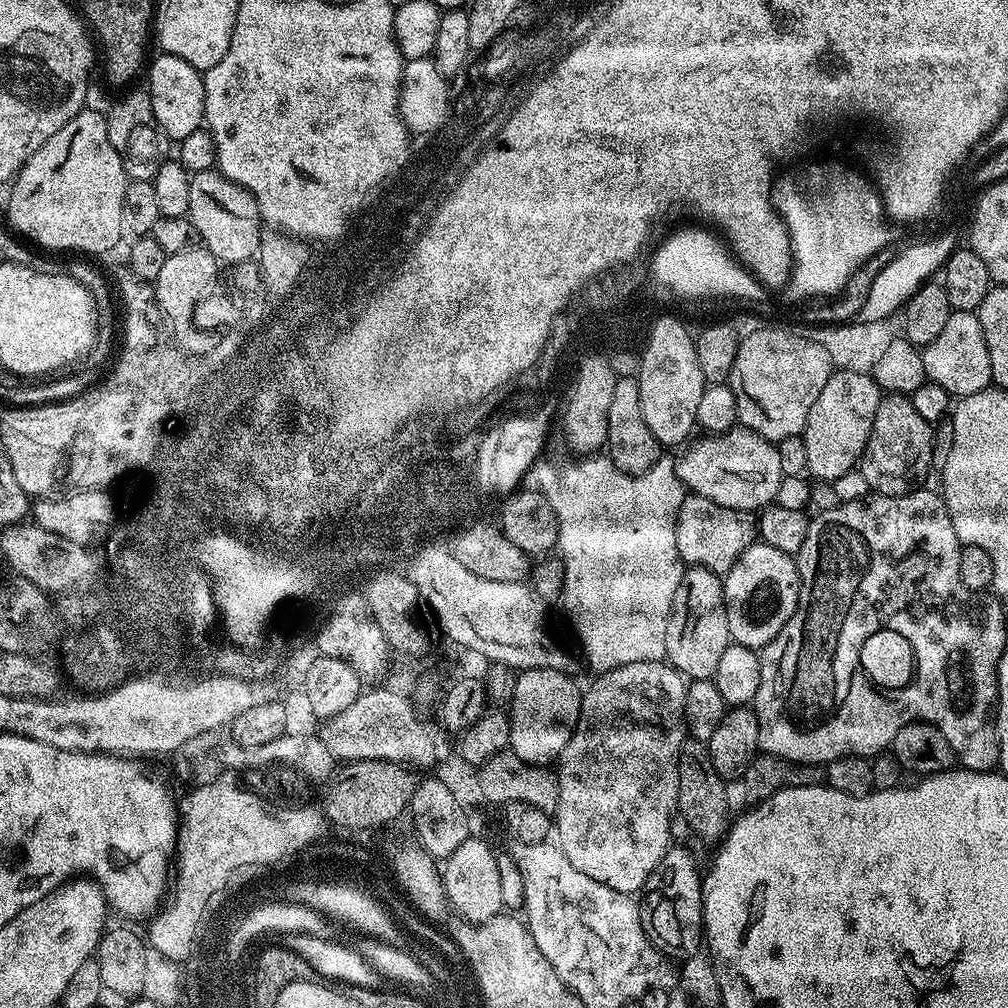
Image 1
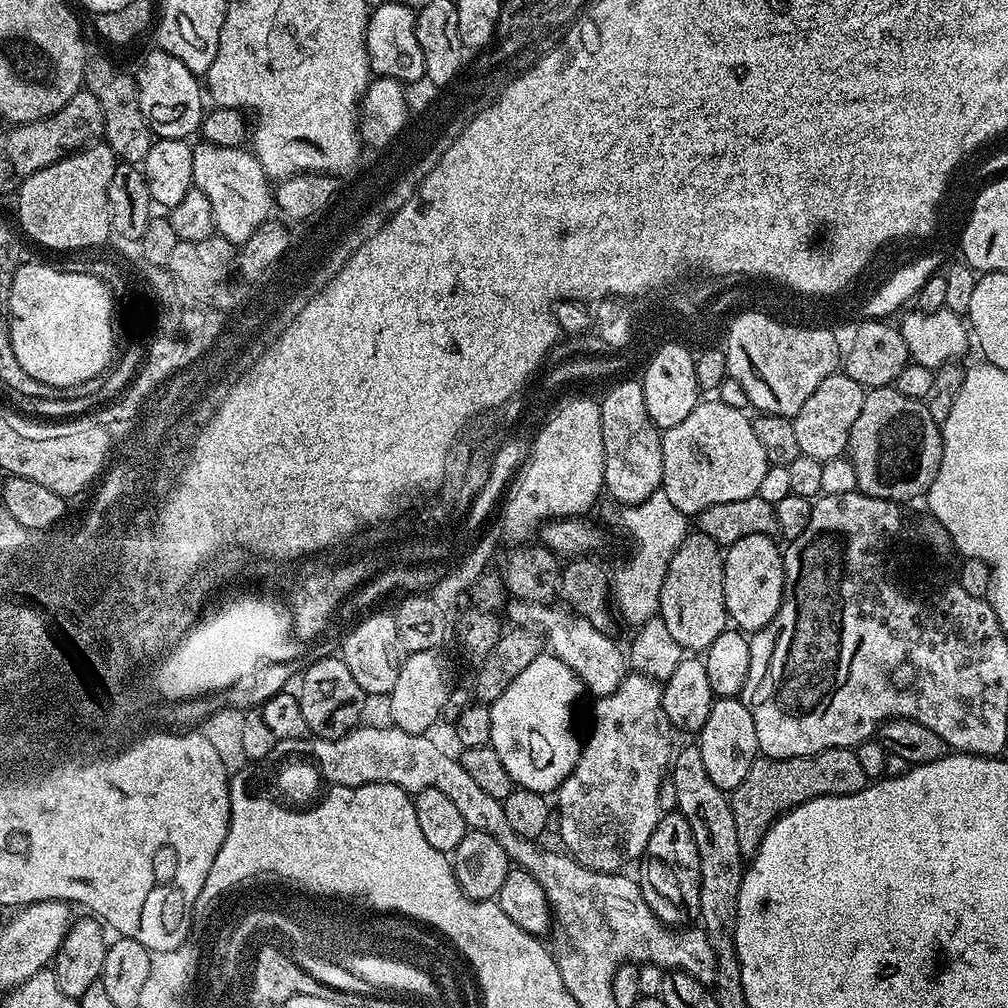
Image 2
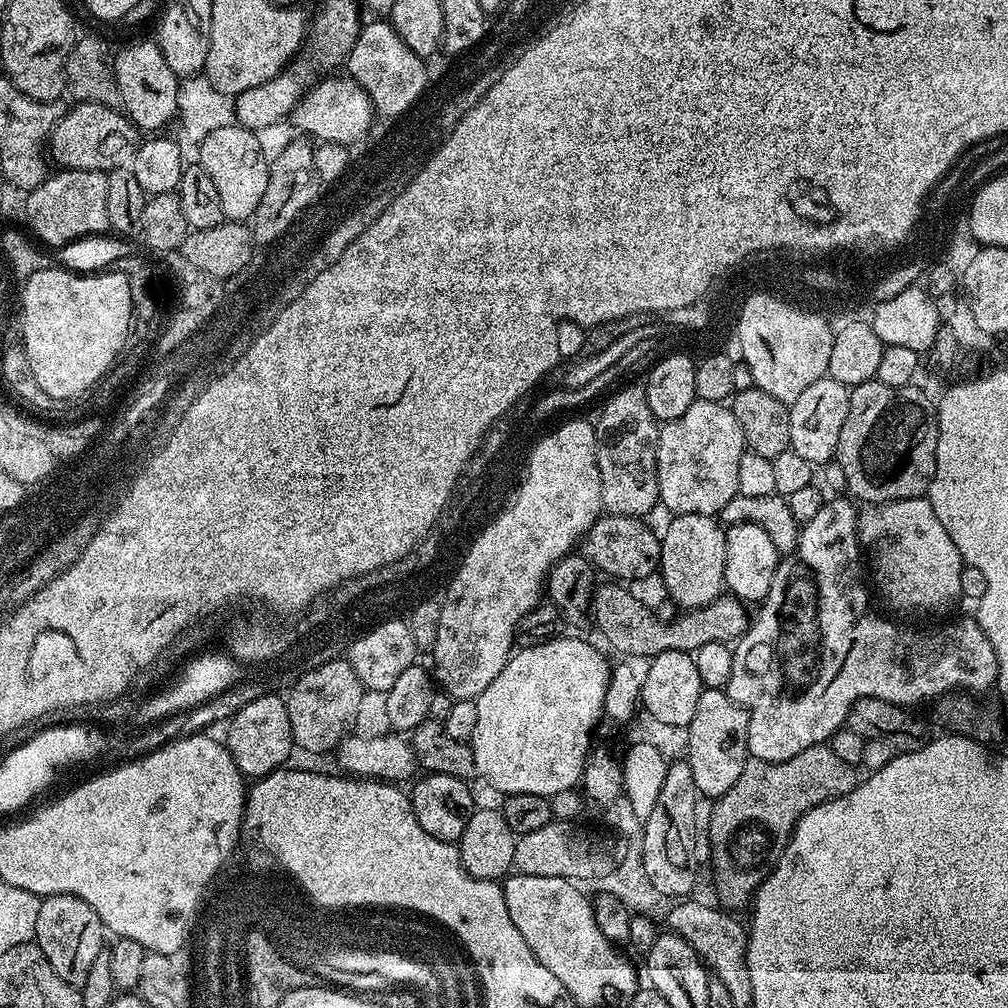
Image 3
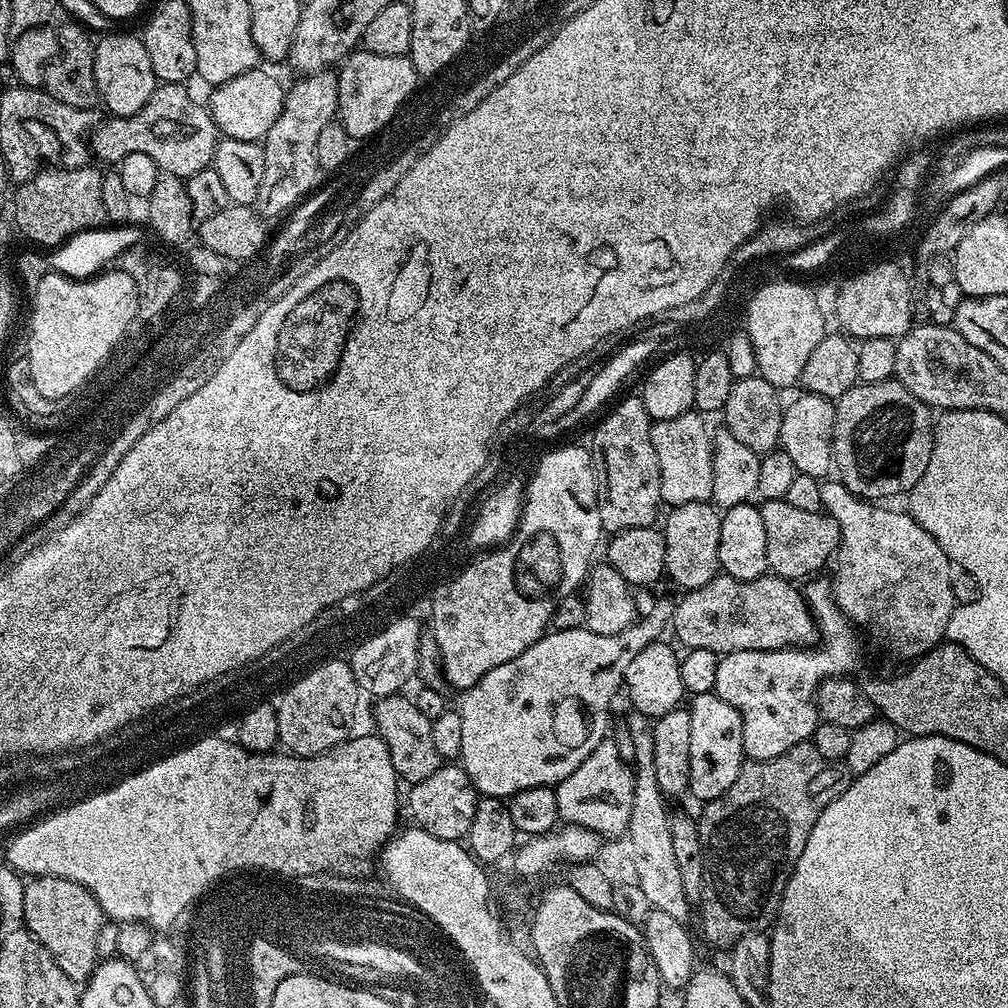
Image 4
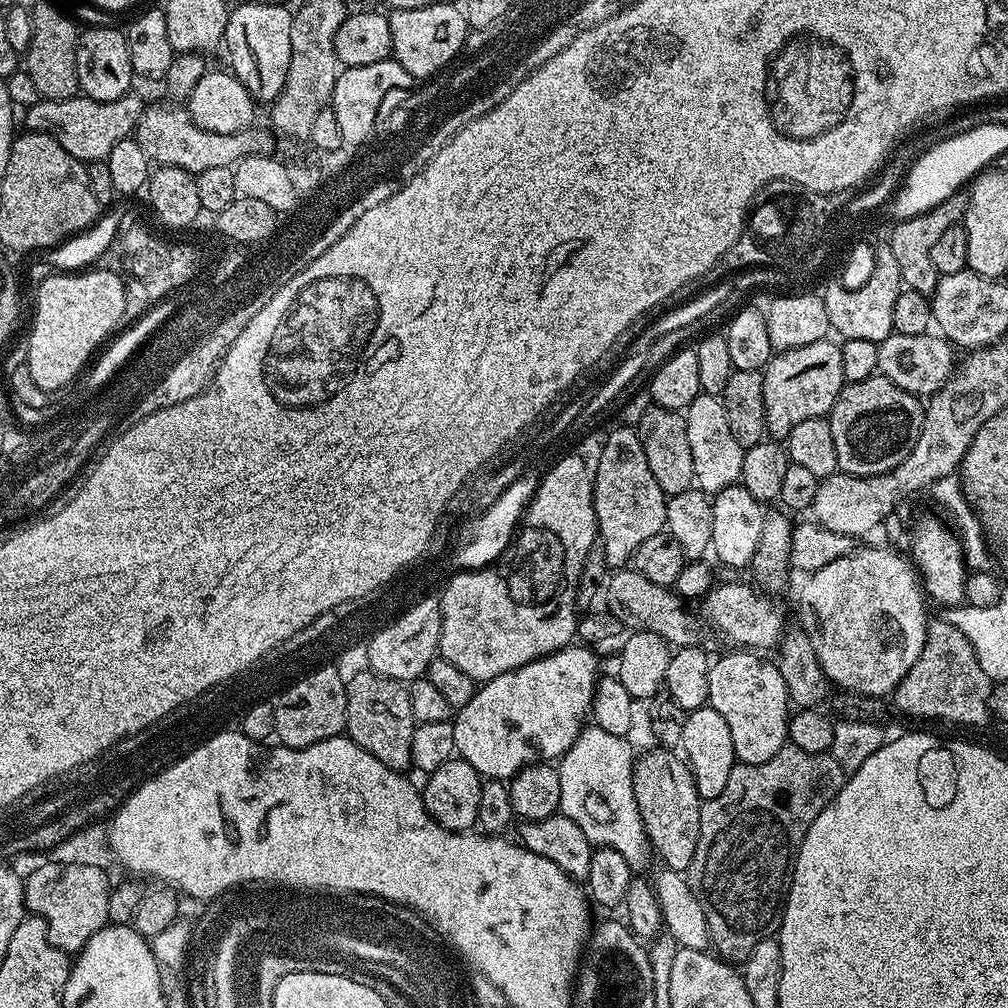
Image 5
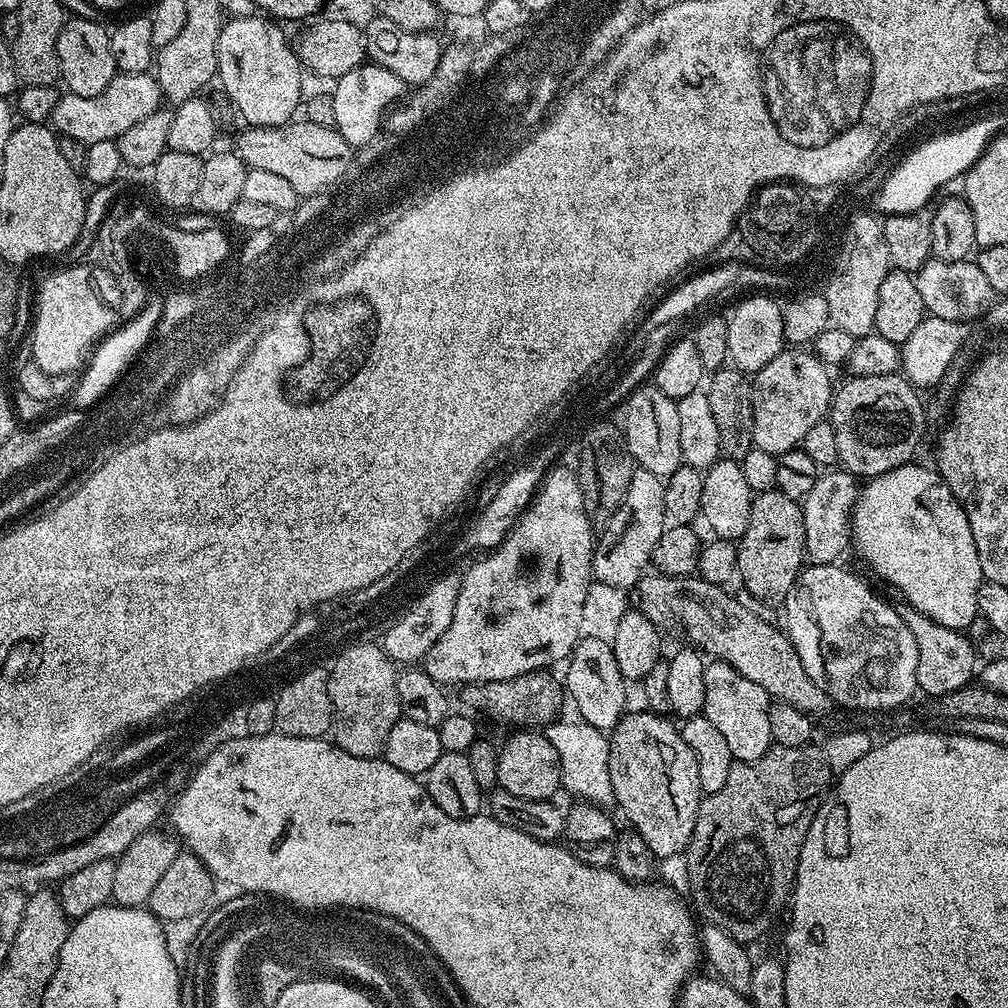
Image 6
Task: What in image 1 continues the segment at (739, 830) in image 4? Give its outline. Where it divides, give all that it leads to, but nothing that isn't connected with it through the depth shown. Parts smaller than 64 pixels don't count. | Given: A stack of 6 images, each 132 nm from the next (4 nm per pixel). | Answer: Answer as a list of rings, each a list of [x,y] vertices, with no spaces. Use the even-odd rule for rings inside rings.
[[[757,754],[742,777],[744,792],[752,802],[770,798],[775,792],[781,792],[784,788],[810,788],[819,785],[821,781],[827,787],[839,792],[849,792],[852,796],[868,796],[874,791],[872,761],[863,756],[843,756],[820,767],[814,764],[791,764],[789,760],[783,760],[777,756]],[[823,776],[824,780],[820,780]]]

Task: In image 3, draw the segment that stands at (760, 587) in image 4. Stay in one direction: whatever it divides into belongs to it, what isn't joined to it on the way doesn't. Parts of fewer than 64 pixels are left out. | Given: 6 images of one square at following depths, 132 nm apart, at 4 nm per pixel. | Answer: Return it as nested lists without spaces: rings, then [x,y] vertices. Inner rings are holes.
[[[604,582],[604,584],[595,589],[592,594],[592,611],[590,613],[591,623],[596,623],[596,628],[600,631],[600,636],[613,648],[614,651],[620,652],[621,657],[642,656],[648,659],[664,653],[666,650],[678,650],[679,652],[695,653],[700,646],[704,646],[707,642],[735,643],[741,636],[746,633],[750,616],[747,616],[745,608],[741,601],[733,596],[721,596],[715,602],[707,604],[704,607],[689,609],[680,614],[680,617],[664,622],[660,620],[654,613],[650,612],[646,605],[636,596],[631,596],[627,592],[625,585],[620,582]]]

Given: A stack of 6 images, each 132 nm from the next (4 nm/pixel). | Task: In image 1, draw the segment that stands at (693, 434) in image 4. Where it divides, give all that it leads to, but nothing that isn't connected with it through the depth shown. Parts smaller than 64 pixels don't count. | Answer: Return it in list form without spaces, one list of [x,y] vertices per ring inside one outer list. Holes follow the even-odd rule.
[[[743,426],[701,437],[701,440],[693,439],[683,449],[684,457],[676,460],[676,473],[689,493],[710,498],[710,502],[718,506],[730,506],[730,510],[750,513],[763,510],[775,501],[778,486],[785,476],[773,441]]]

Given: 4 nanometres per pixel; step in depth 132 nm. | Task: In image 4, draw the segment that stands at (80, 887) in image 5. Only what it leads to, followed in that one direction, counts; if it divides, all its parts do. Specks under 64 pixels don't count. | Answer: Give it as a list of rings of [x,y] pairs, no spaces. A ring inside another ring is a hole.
[[[38,876],[29,879],[24,886],[25,890],[25,914],[23,927],[50,950],[50,958],[58,962],[58,970],[66,974],[76,985],[83,985],[92,977],[92,971],[95,970],[98,963],[98,930],[104,925],[104,911],[98,906],[94,894],[86,890],[78,882],[70,878],[58,878],[57,876]]]

